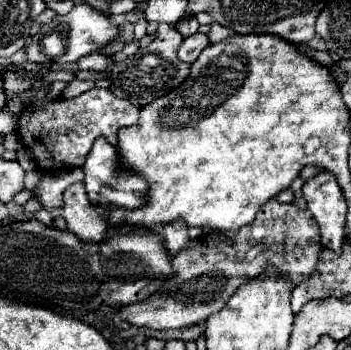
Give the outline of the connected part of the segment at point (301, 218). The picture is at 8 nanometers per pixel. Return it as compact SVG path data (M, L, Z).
M269 199L259 209L255 223L241 227L237 233L205 233L203 237L191 241L187 251L171 259L175 275L163 279L161 287L147 299L119 307L117 315L133 325L151 329L191 327L221 311L237 287L247 279L257 277L267 263L281 267L283 273L291 275L297 285L315 271L319 253L321 239L313 215L307 209L297 209L293 203L285 205Z

